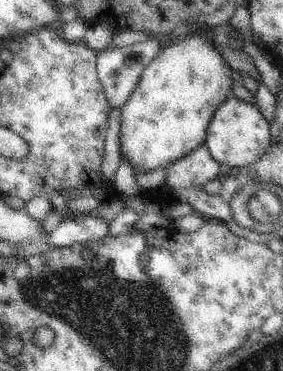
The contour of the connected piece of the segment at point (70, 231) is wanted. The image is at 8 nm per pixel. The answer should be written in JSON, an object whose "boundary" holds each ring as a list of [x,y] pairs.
{"boundary":[[[57,196],[52,202],[53,207],[63,216],[57,228],[51,233],[51,236],[47,236],[47,241],[54,244],[55,248],[95,242],[108,236],[110,222],[92,215],[69,219],[70,210],[67,202],[61,196]]]}

